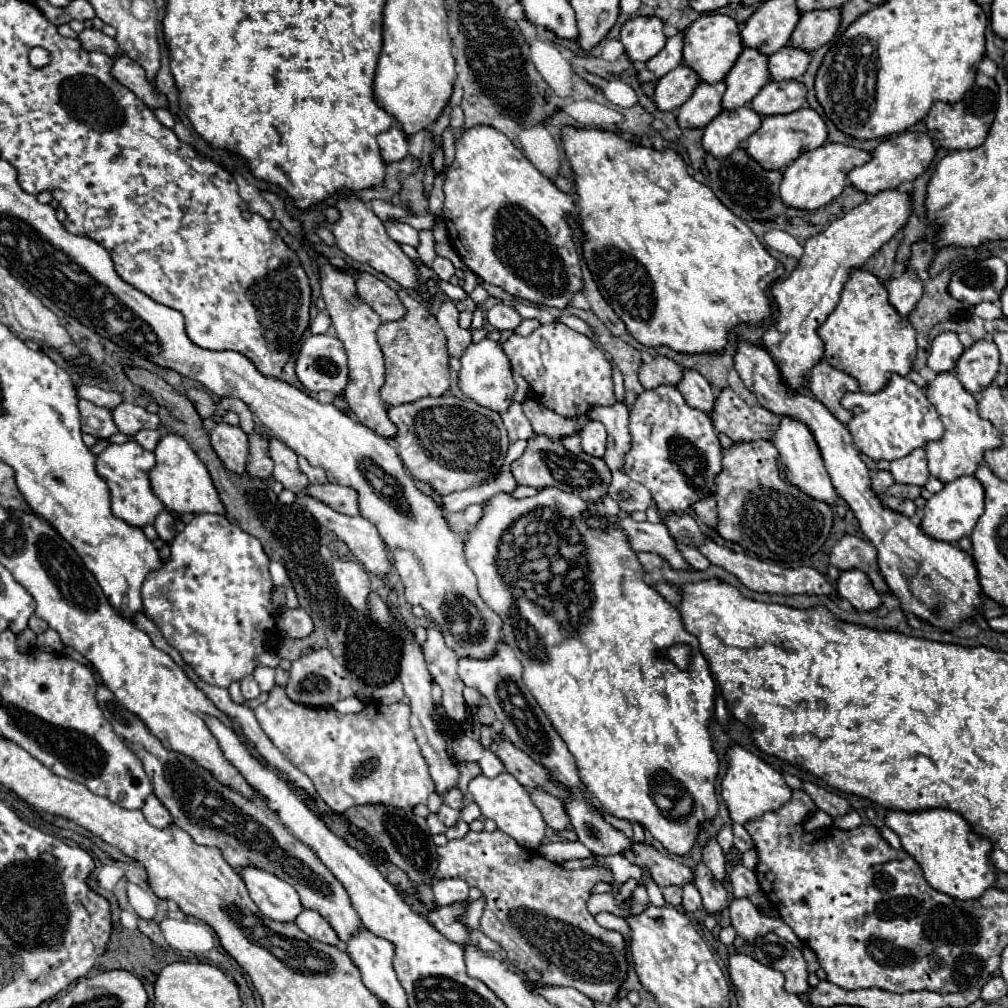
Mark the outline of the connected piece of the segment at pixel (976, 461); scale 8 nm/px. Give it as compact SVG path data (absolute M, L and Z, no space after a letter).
M948 371L938 373L924 391L944 423L944 439L938 439L936 443L926 443L924 447L930 475L938 477L942 483L950 483L962 475L974 475L976 467L982 463L984 451L1000 447L998 429L978 415L974 395L964 389L956 375L950 375Z

